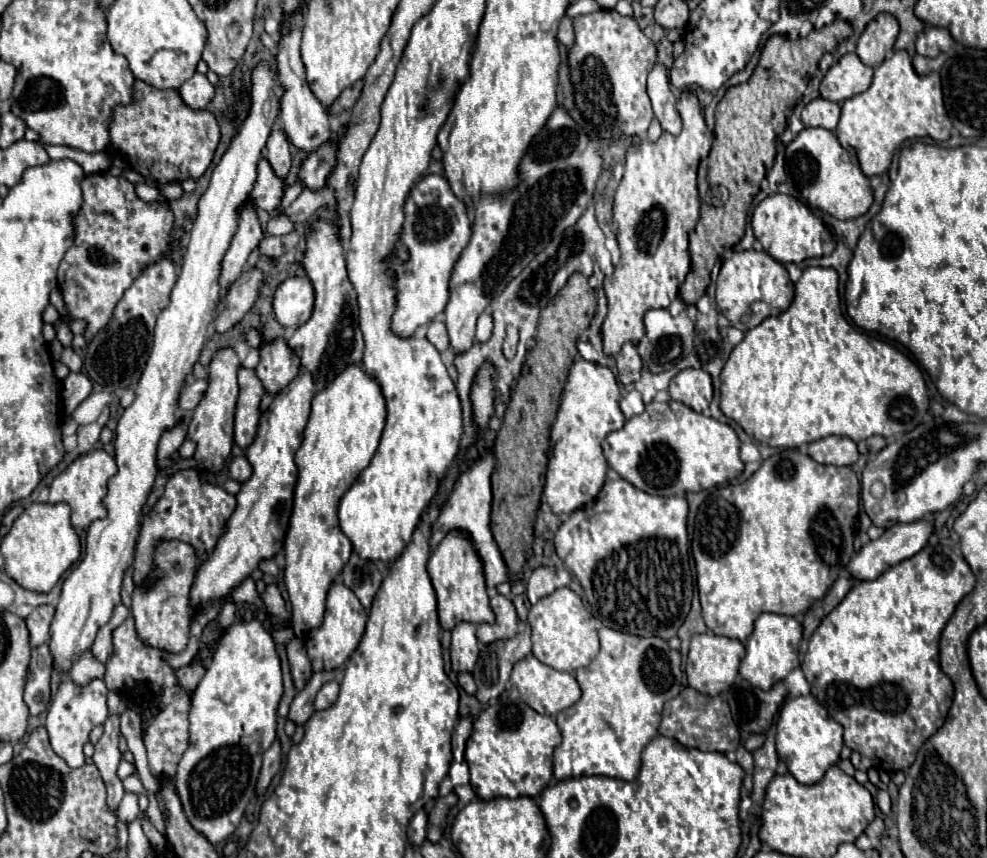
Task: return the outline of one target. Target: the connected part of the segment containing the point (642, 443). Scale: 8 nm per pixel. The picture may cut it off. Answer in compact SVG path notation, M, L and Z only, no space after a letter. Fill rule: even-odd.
M681 402L647 404L641 416L633 416L621 430L607 434L603 454L609 466L635 488L651 496L677 496L681 492L701 492L731 482L741 476L739 438L729 424L705 418Z

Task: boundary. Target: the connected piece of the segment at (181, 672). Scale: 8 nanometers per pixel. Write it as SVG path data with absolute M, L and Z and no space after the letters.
M191 664L191 666L183 666L183 668L175 670L175 672L177 672L177 676L179 676L179 684L181 684L183 688L187 688L187 690L193 690L193 688L197 688L199 680L203 678L205 668L199 666L199 664Z

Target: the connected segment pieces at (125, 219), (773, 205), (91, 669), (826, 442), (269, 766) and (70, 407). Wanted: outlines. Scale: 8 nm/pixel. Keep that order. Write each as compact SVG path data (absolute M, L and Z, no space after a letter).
M107 172L87 174L81 180L81 192L83 192L83 204L73 222L75 240L73 240L73 246L65 252L61 266L59 266L59 290L63 294L63 300L65 300L71 316L87 322L83 336L87 342L91 342L91 338L101 328L107 326L119 300L123 298L127 288L131 288L131 284L143 272L143 268L155 264L157 260L161 260L165 256L169 236L173 230L173 214L171 214L171 208L165 204L141 202L135 196L133 184L127 178L111 176Z
M789 194L767 196L755 208L753 218L751 218L751 226L753 226L755 238L779 262L799 264L805 258L819 258L819 256L829 255L836 247L836 241L823 221L816 217L809 207L801 204L799 200L795 200Z
M85 650L77 662L71 664L69 672L67 672L67 680L79 684L79 686L87 686L93 680L103 680L105 678L105 664L101 660L97 660L93 656L91 650Z
M827 436L809 444L809 456L819 464L851 466L859 458L857 444L845 436Z
M275 740L273 746L263 754L263 768L261 768L261 776L259 776L257 790L255 790L257 796L261 796L267 790L267 786L273 780L273 776L279 772L279 766L281 766L281 746Z
M69 374L63 380L63 394L61 394L61 404L63 412L69 416L73 410L91 394L91 380L85 374Z

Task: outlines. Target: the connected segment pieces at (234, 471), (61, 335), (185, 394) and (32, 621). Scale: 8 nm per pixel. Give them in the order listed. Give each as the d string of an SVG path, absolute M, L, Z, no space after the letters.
M237 456L237 458L233 458L231 460L231 464L229 464L229 476L233 478L233 480L237 480L239 484L243 484L245 480L249 480L251 478L251 464L249 464L249 460L245 458L245 456Z
M55 320L55 322L53 322L53 328L55 328L55 332L57 332L57 340L59 340L63 346L71 346L73 334L71 334L69 326L67 326L63 320Z
M193 380L193 382L189 382L183 388L181 396L179 396L179 408L185 410L185 412L191 412L201 402L201 398L203 398L203 394L207 390L207 384L209 384L207 380Z
M51 604L37 606L33 610L33 614L25 620L27 628L29 628L29 644L31 644L31 648L37 648L37 646L47 644L51 640L49 624L51 624L53 612L55 612L55 608Z

